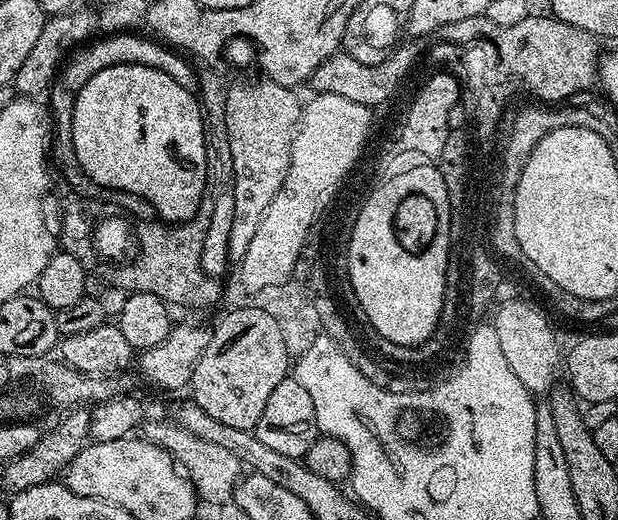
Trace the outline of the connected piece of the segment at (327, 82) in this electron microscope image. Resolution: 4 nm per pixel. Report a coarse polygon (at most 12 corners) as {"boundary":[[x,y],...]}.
{"boundary":[[414,42],[363,65],[344,49],[307,80],[310,92],[378,109],[417,62]]}

